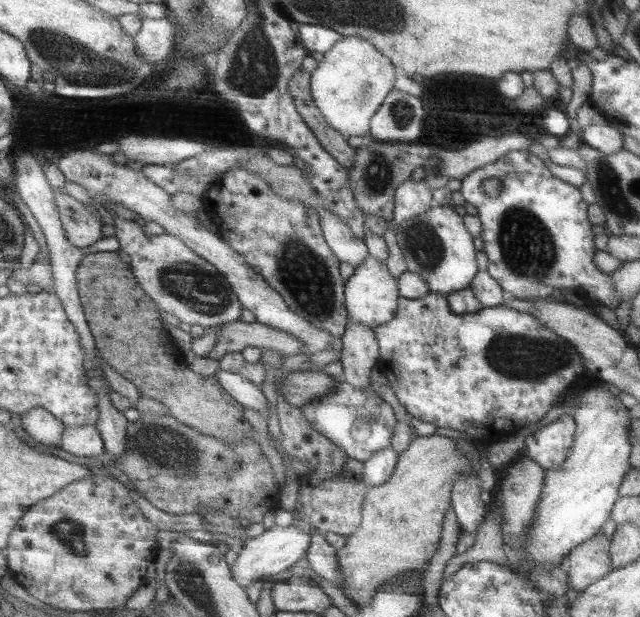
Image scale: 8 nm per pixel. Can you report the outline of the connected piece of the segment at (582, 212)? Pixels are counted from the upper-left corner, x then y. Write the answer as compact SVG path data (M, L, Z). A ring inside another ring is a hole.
M507 151L502 157L489 164L478 166L462 178L460 189L466 203L475 207L481 224L480 237L483 240L483 251L487 255L487 272L504 290L517 299L538 300L554 297L561 289L582 289L590 298L598 299L608 309L616 310L618 301L614 295L612 277L599 271L593 263L594 234L586 215L588 204L582 199L580 191L554 177L543 161L530 151ZM488 177L500 181L500 190L496 196L482 193L480 183Z

